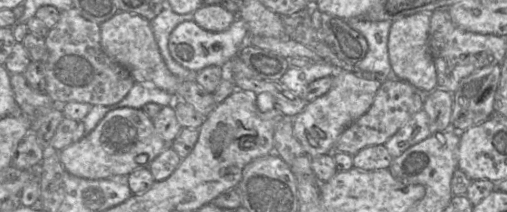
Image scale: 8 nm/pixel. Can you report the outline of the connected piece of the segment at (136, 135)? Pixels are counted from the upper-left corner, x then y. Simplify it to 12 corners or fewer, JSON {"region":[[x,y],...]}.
{"region":[[142,109],[110,111],[60,150],[71,175],[149,168],[169,144]]}

